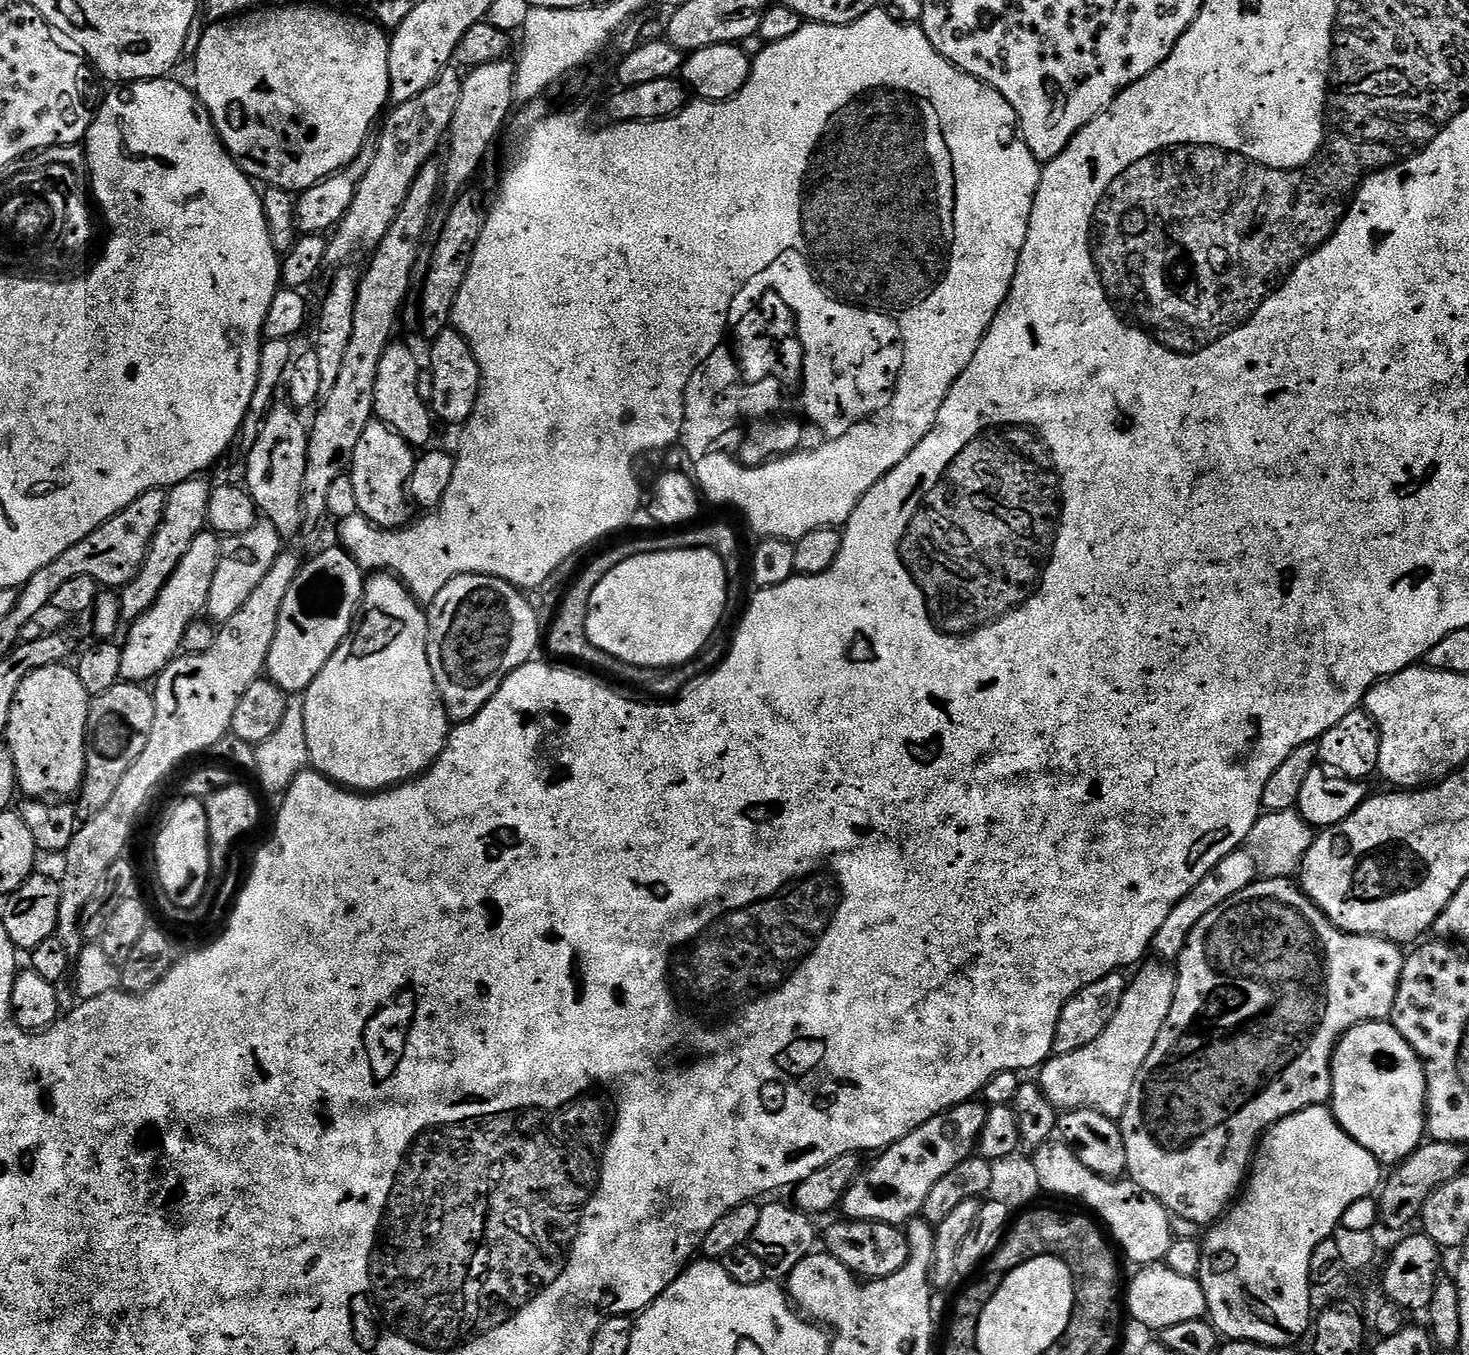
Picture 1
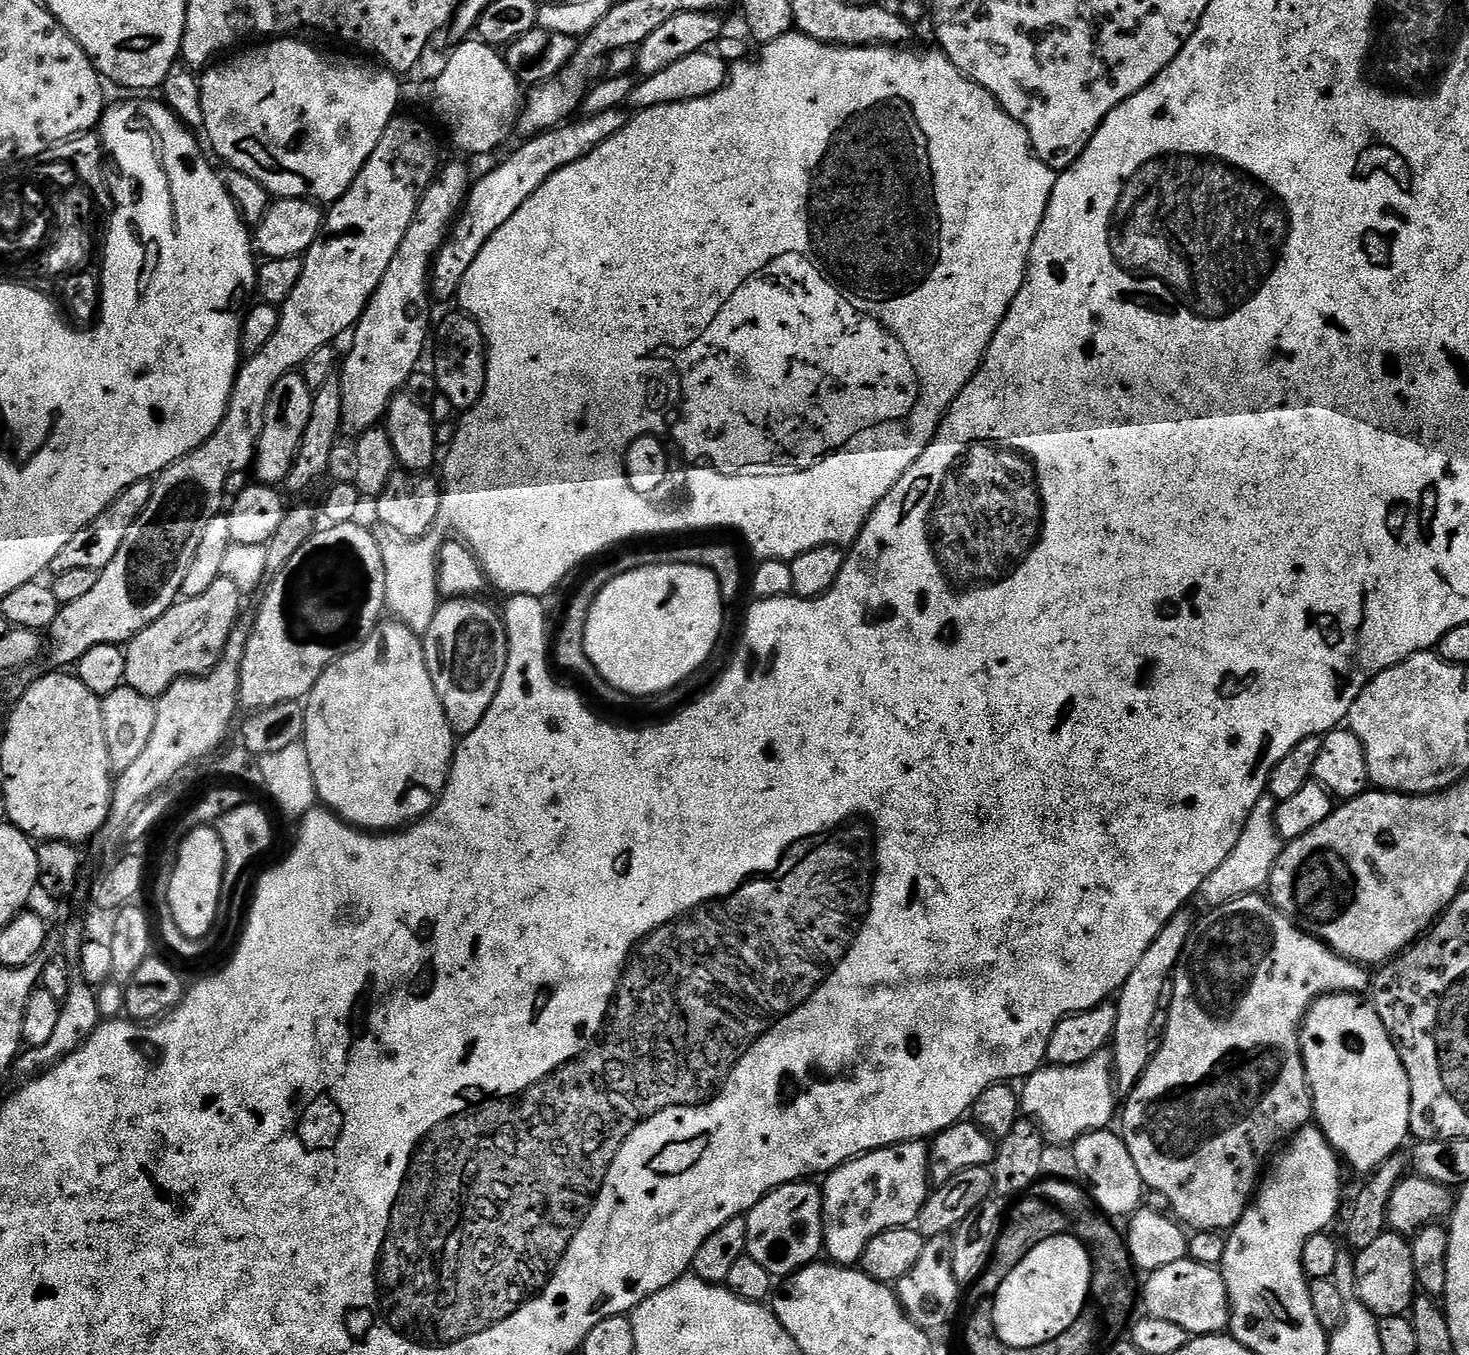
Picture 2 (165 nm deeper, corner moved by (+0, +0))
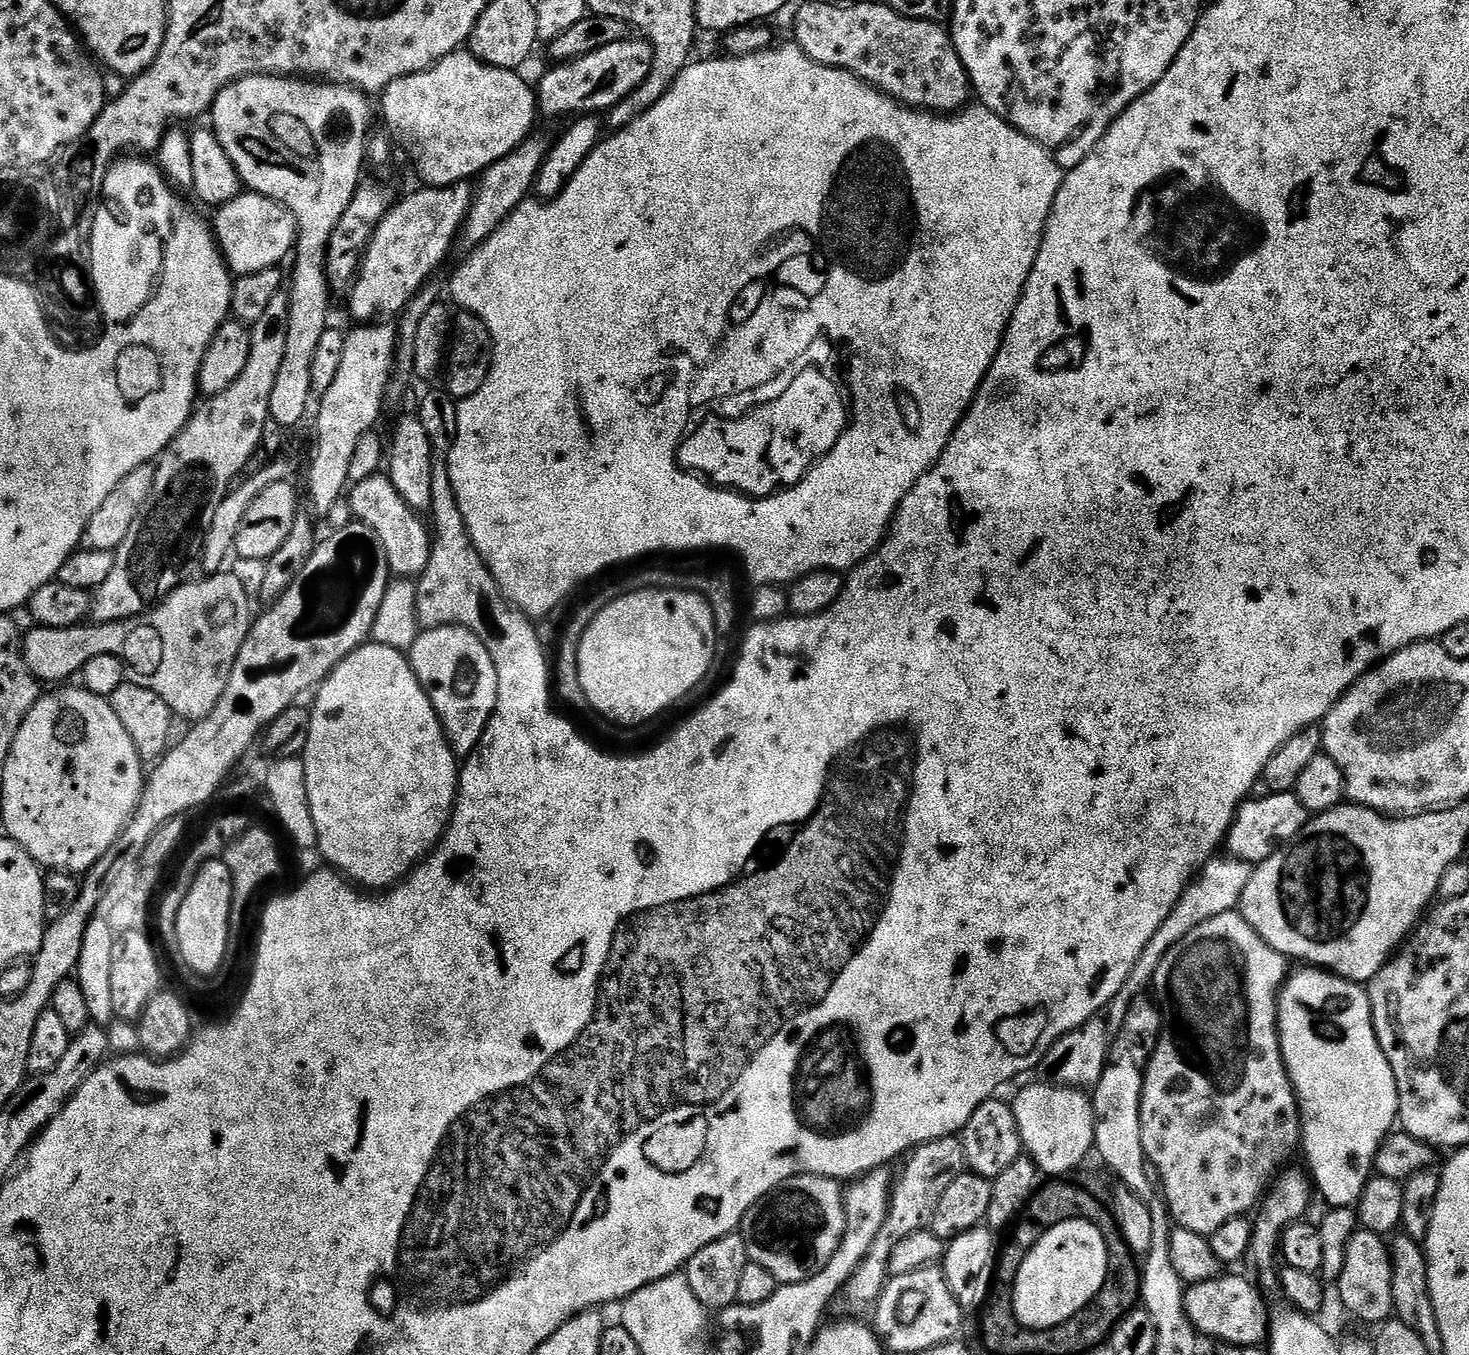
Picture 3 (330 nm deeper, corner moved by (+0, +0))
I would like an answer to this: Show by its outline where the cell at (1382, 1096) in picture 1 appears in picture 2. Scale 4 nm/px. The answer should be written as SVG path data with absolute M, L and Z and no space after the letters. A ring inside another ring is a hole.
M1335 992L1333 996L1320 997L1313 1003L1312 1009L1304 1018L1304 1026L1300 1029L1300 1049L1304 1055L1308 1084L1312 1087L1312 1111L1315 1123L1328 1141L1332 1143L1333 1150L1347 1167L1349 1164L1354 1171L1364 1172L1363 1174L1375 1172L1382 1162L1386 1162L1391 1156L1397 1155L1403 1149L1400 1147L1403 1146L1404 1139L1409 1139L1410 1136L1408 1131L1410 1126L1410 1082L1406 1078L1406 1070L1402 1066L1398 1050L1394 1046L1382 1018L1378 1018L1376 1005L1372 1003L1371 999L1354 992Z

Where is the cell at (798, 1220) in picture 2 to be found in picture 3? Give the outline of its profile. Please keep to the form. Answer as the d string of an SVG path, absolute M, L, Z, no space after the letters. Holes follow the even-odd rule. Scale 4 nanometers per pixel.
M830 1176L790 1178L750 1206L738 1231L746 1242L749 1261L770 1270L777 1285L807 1280L830 1262L842 1240L844 1196L841 1181Z

